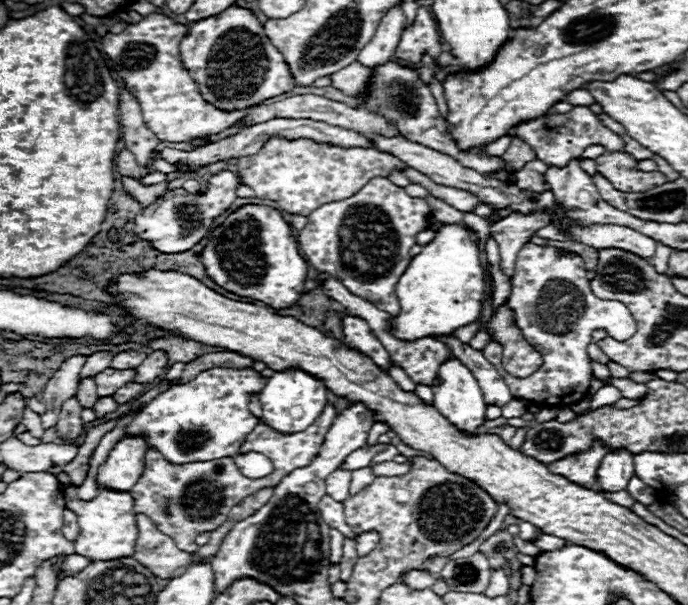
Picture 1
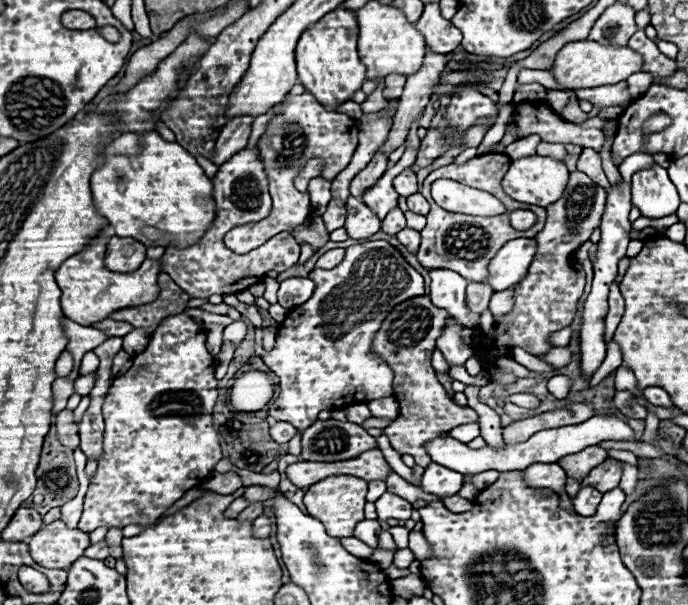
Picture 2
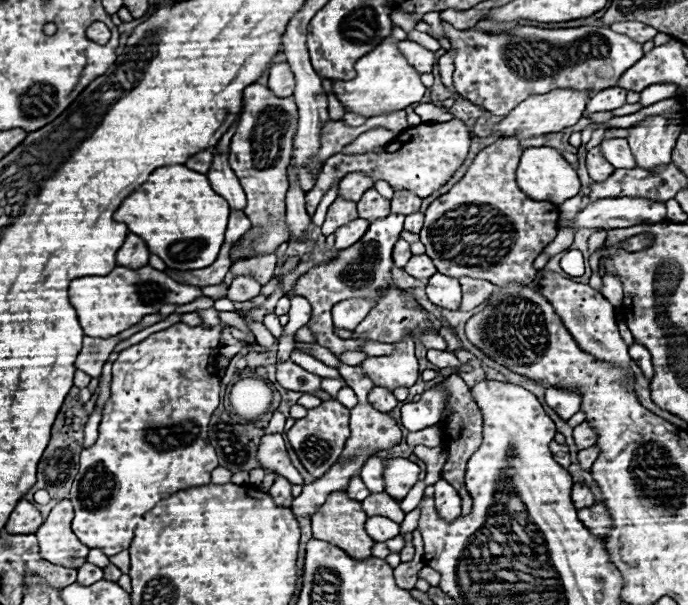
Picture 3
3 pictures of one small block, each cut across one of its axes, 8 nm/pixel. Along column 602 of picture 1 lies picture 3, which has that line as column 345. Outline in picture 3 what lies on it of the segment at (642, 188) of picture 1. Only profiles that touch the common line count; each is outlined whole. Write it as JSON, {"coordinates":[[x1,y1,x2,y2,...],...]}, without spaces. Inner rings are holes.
{"coordinates":[[456,118,442,124,426,122,426,124,408,128,402,134,398,134,390,144,378,146,362,154,334,154,324,162,314,188,306,192,306,210,312,216,322,196,328,192,328,188,334,182,340,182,350,172,364,172,374,182,386,180,396,192,408,190,420,198,426,198,436,190,440,190,454,176,454,172,462,166,464,158,468,156,468,150,470,150,470,128]]}

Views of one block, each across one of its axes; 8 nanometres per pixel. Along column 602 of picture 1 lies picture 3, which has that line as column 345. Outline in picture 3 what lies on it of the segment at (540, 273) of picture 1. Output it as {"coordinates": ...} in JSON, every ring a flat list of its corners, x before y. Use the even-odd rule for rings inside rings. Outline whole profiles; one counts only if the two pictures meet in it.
{"coordinates":[[352,298,352,300,344,300,338,302,332,308,332,318,334,318,334,326,344,326,344,328,356,328,368,314,368,310,372,308,372,302,364,300,364,298]]}

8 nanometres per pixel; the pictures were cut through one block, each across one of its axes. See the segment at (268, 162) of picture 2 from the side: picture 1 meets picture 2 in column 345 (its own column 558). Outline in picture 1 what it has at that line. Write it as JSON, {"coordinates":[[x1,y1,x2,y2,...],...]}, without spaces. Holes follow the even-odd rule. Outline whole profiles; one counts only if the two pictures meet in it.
{"coordinates":[[574,106,568,114,548,114,534,122,524,122,514,130,516,136,520,136,526,144,532,146,536,152,536,158,542,160,546,166,566,166,572,158,580,158,580,154,594,144,604,146,608,151,623,152,624,140,618,134,614,134,610,128,606,128,596,114,592,114,586,106]]}

